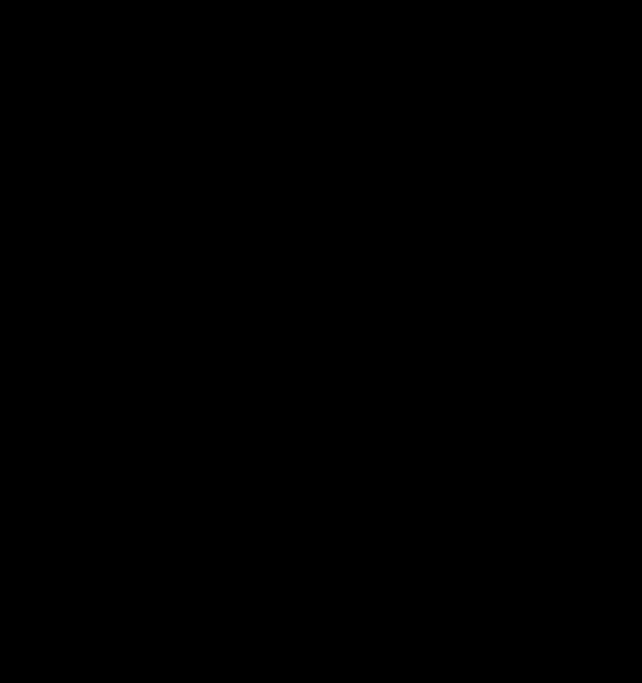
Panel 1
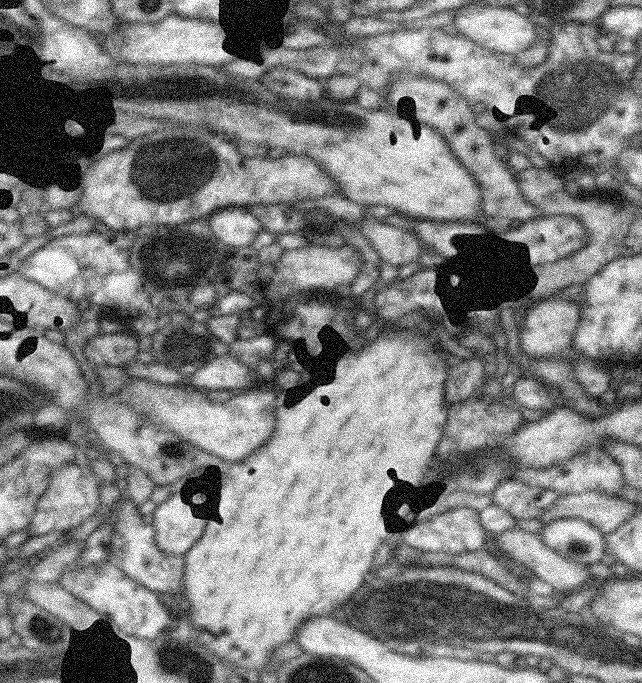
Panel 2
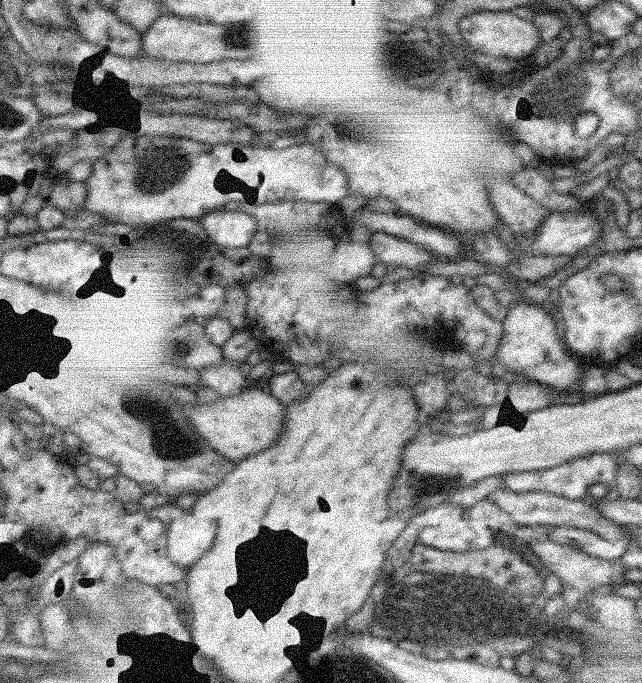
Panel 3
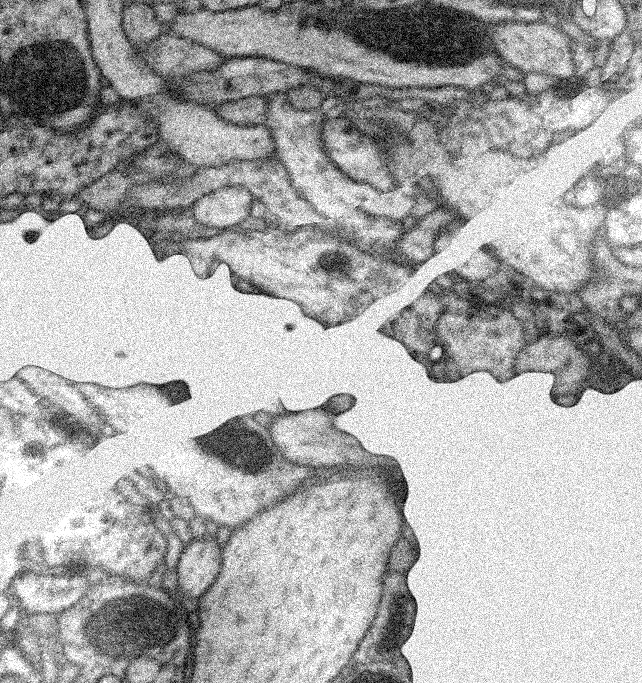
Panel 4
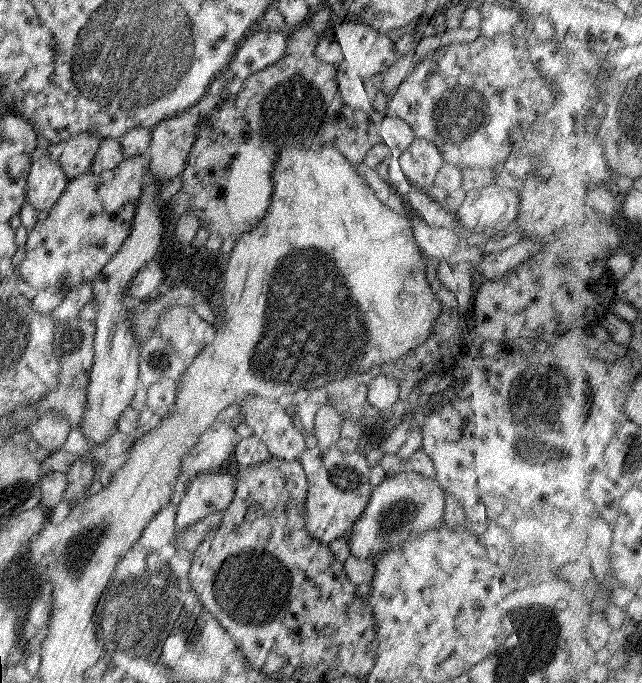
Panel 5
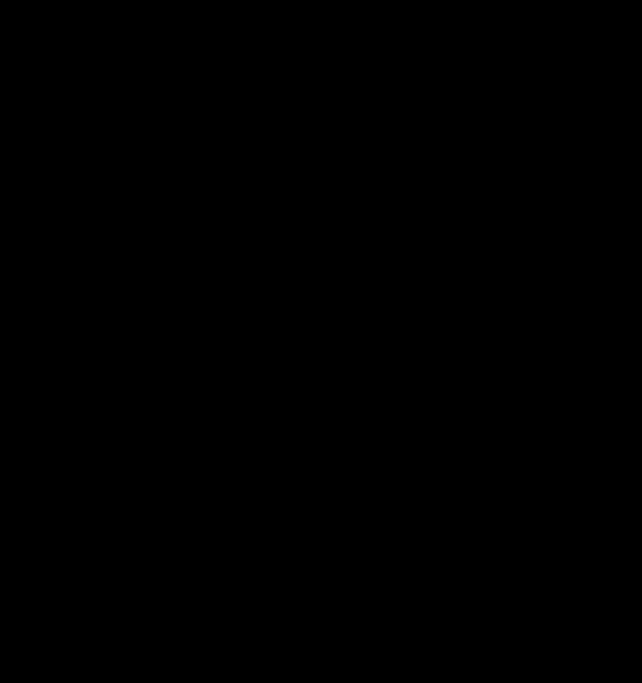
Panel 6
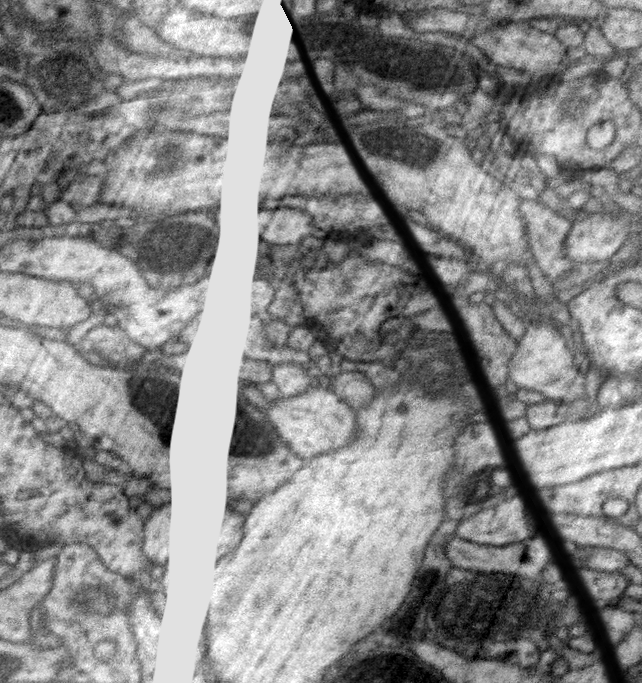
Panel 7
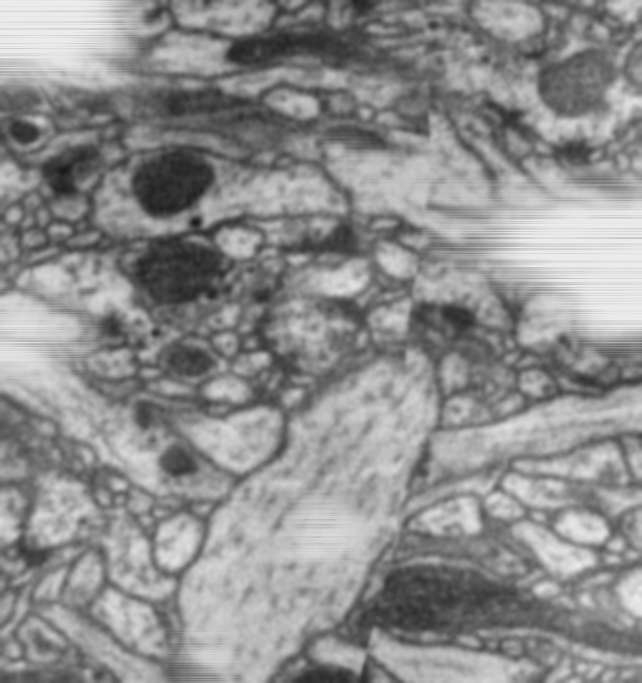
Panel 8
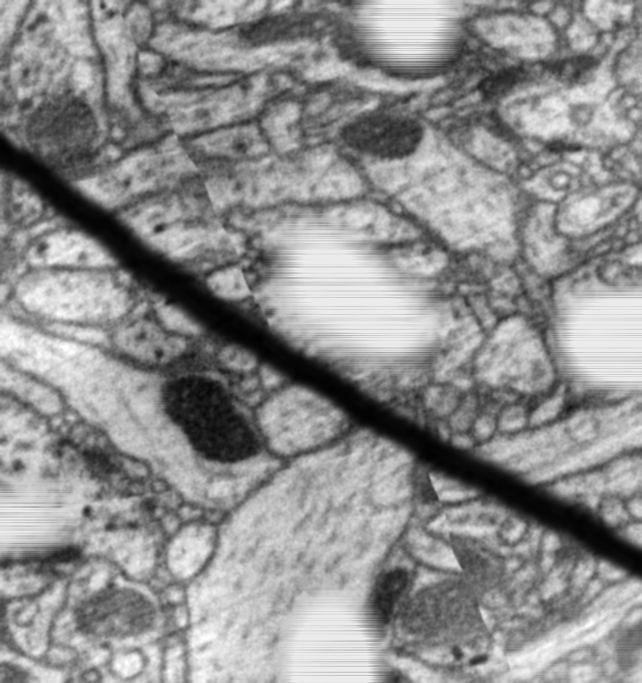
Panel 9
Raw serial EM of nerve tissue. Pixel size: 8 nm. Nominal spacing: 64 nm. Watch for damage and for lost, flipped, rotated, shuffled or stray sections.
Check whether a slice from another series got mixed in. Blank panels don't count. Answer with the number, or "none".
5

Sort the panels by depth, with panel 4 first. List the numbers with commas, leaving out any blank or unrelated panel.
4, 9, 7, 3, 8, 2

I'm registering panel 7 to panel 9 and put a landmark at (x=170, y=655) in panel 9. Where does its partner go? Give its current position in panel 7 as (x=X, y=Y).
(x=148, y=640)

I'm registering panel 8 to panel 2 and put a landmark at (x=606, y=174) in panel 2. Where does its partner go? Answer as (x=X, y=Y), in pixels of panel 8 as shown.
(x=607, y=160)

